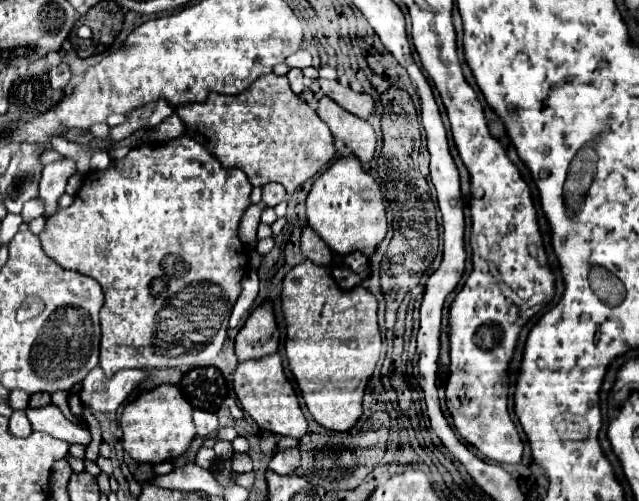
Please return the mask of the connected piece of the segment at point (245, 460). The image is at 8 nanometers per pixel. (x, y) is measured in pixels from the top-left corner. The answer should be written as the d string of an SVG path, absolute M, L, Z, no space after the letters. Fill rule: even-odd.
M235 452L235 456L231 458L231 468L233 468L233 472L251 472L251 458L249 458L249 454Z

